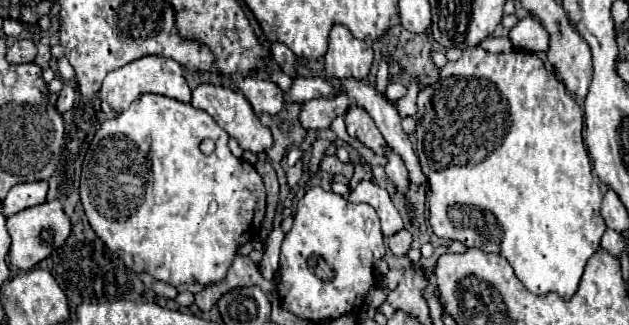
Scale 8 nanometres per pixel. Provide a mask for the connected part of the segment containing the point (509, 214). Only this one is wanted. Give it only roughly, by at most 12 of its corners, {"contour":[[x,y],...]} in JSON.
{"contour":[[536,53],[418,93],[438,237],[570,301],[606,223]]}

